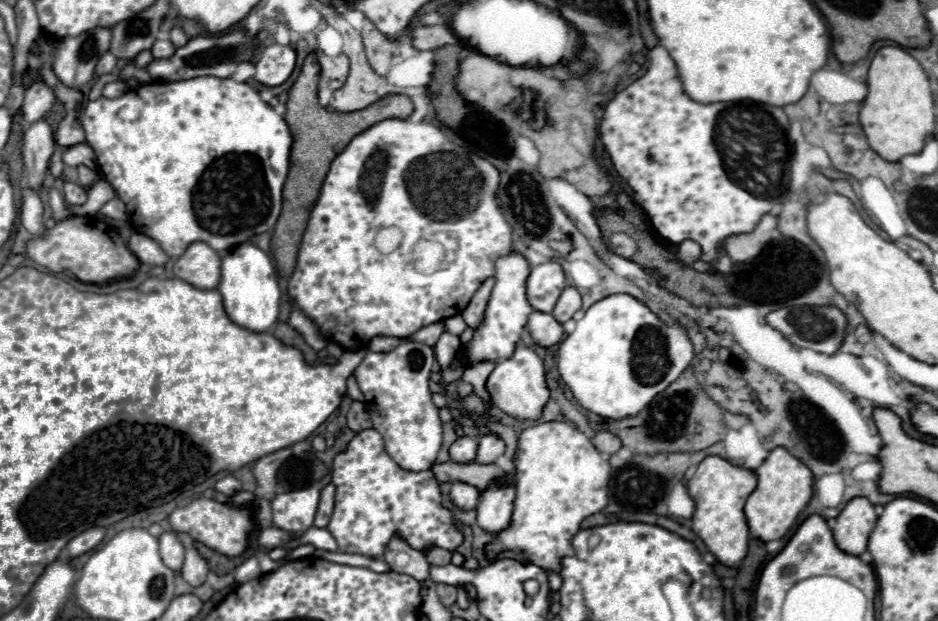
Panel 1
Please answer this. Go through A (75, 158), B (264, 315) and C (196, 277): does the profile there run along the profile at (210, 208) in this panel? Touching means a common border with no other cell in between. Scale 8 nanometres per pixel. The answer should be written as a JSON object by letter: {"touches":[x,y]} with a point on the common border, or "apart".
{"A":{"touches":[93,152]},"B":{"touches":[236,244]},"C":{"touches":[198,241]}}

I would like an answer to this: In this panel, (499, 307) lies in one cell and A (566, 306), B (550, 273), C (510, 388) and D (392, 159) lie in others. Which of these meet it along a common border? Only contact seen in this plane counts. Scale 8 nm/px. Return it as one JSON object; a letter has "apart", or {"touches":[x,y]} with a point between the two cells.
{"A":"apart","B":{"touches":[526,294]},"C":{"touches":[508,356]},"D":{"touches":[498,258]}}

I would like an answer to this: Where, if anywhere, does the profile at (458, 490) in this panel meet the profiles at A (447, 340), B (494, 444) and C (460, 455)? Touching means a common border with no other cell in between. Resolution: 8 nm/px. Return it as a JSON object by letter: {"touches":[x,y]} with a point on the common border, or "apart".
{"A":"apart","B":"apart","C":"apart"}

